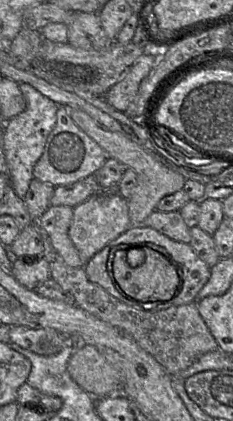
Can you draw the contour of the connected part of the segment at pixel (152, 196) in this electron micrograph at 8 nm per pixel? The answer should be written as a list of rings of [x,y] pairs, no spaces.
[[[67,108],[75,124],[105,150],[108,157],[118,160],[125,167],[132,168],[136,173],[136,187],[127,200],[130,226],[141,226],[147,217],[156,210],[158,202],[165,196],[183,189],[186,179],[181,174],[167,168],[154,159],[137,143],[119,132],[113,132],[98,124],[86,112]]]

